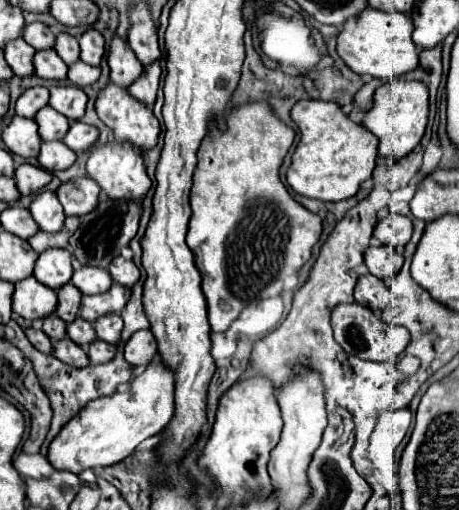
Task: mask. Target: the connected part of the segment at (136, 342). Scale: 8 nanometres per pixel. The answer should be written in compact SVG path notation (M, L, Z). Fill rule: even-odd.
M138 330L124 346L124 360L134 368L144 368L158 352L152 330Z

